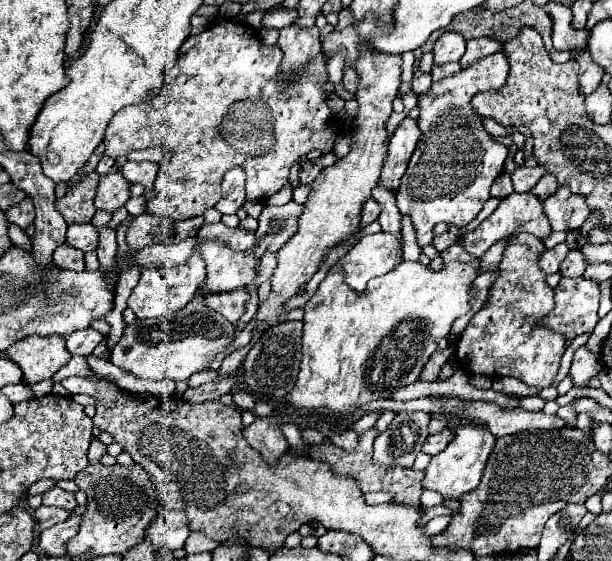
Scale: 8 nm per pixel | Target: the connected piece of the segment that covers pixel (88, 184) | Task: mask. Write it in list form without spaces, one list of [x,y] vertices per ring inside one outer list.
[[[96,171],[84,175],[78,183],[72,183],[64,199],[56,201],[56,207],[66,223],[90,223],[96,213],[94,197],[98,189],[98,179],[100,175]]]

